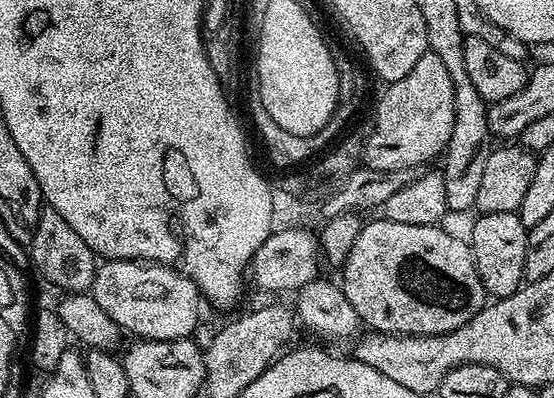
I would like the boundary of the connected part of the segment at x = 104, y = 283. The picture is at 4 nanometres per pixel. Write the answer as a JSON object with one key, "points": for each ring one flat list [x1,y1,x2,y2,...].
{"points":[[108,260,97,265,92,285,94,301,127,333,147,340,185,340,198,328,204,297,191,276,167,263]]}

